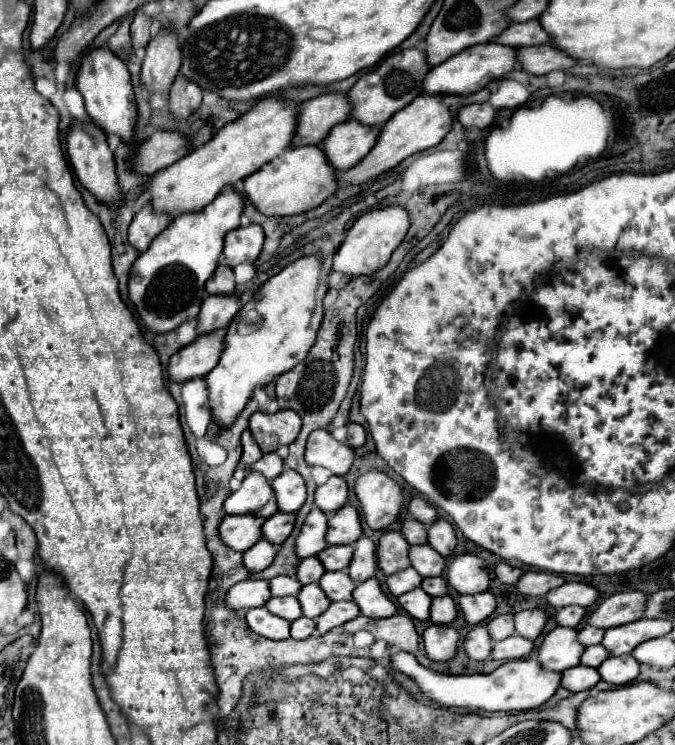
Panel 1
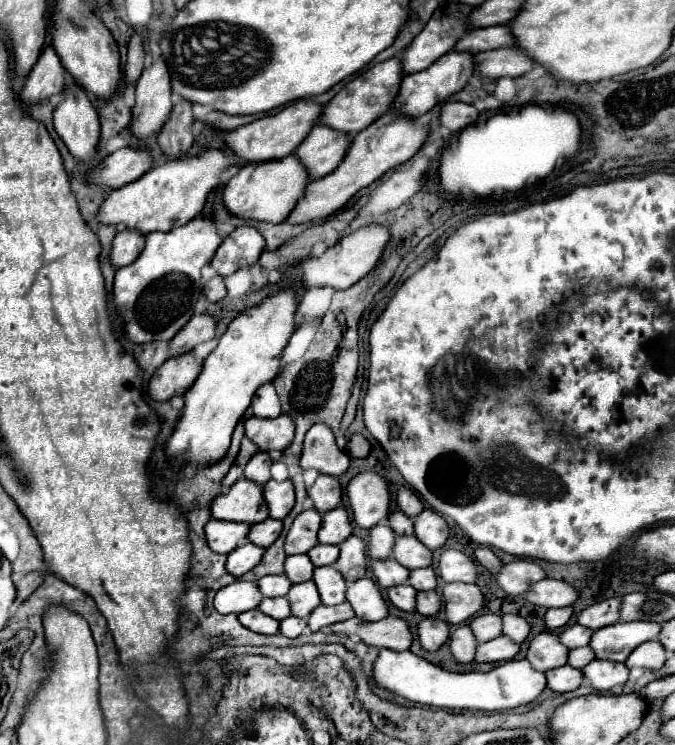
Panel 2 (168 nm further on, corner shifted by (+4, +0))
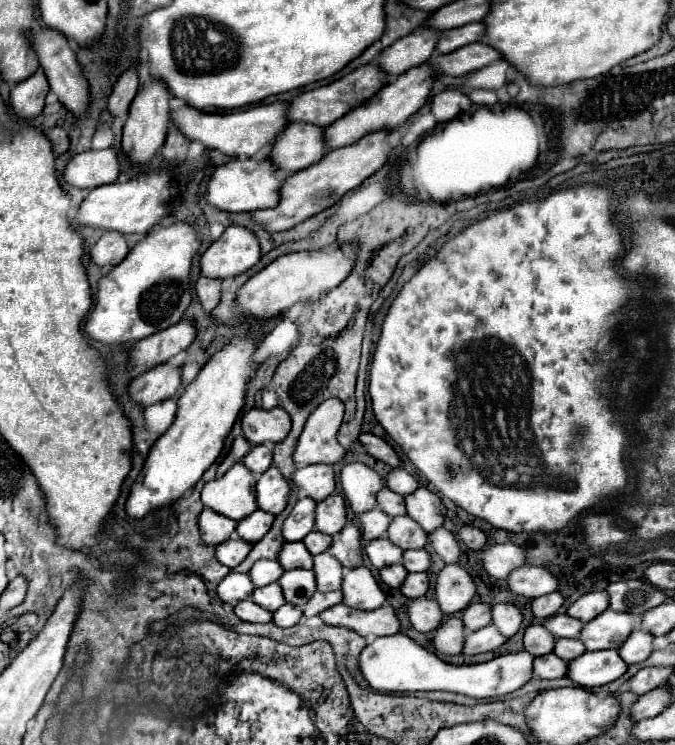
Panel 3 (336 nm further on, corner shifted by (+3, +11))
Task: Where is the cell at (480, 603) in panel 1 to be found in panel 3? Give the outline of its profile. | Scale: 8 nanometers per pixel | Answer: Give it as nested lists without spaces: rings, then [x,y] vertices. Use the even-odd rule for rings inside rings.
[[[448,564],[436,578],[436,600],[444,614],[458,614],[462,612],[472,596],[476,594],[476,586],[470,574],[460,568],[458,564]]]

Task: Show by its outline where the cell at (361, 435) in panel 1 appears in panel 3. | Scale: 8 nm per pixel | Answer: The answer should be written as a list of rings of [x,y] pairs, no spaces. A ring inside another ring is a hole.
[[[362,434],[362,436],[360,436],[360,442],[362,442],[362,446],[368,450],[368,454],[374,456],[376,460],[382,460],[382,462],[390,464],[392,468],[398,468],[398,466],[400,466],[398,454],[394,452],[394,448],[392,448],[384,438],[378,438],[378,436],[374,436],[374,434]]]

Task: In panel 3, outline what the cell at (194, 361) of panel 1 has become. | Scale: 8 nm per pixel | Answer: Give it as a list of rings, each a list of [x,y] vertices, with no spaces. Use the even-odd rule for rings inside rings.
[[[160,364],[138,378],[134,378],[128,386],[130,400],[140,404],[142,408],[148,408],[156,402],[172,398],[182,382],[182,370],[178,366]]]

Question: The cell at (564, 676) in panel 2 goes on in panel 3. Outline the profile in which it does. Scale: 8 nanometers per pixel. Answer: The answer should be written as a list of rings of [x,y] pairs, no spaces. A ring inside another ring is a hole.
[[[546,654],[546,656],[538,656],[534,658],[534,676],[536,678],[562,678],[566,676],[566,668],[568,662],[562,662],[562,658],[554,656],[554,654]]]

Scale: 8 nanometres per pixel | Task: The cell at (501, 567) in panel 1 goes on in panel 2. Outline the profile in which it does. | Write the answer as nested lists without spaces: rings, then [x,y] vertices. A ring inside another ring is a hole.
[[[479,547],[479,549],[475,549],[475,559],[477,559],[489,573],[493,573],[493,575],[501,573],[501,569],[503,569],[501,559],[499,559],[491,549],[487,549],[487,547]]]

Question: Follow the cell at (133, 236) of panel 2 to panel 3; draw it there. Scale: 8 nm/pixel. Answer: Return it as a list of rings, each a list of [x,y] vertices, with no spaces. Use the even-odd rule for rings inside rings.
[[[106,232],[92,248],[90,248],[90,260],[100,268],[112,268],[116,266],[126,254],[130,252],[130,246],[126,244],[124,236],[118,236],[118,232]]]

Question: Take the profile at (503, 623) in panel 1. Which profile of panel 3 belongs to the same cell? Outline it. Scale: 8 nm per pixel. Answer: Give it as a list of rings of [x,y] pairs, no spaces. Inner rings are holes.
[[[468,604],[468,608],[460,612],[460,620],[466,632],[474,632],[476,628],[488,626],[490,624],[490,604]]]

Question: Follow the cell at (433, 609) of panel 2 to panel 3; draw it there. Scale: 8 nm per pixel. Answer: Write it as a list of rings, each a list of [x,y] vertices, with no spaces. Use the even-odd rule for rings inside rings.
[[[416,572],[416,574],[408,574],[404,584],[400,586],[400,592],[406,596],[406,598],[418,598],[418,596],[424,596],[428,590],[428,576],[426,572]]]

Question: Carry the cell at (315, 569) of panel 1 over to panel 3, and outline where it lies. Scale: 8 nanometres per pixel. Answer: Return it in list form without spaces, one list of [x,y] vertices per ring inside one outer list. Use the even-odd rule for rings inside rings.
[[[284,542],[278,562],[282,564],[284,570],[294,570],[294,568],[312,568],[312,554],[306,550],[302,542]]]

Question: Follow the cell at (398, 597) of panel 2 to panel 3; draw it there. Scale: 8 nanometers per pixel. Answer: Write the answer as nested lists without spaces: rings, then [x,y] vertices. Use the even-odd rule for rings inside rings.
[[[392,564],[388,568],[382,568],[380,570],[380,578],[384,584],[392,586],[392,588],[400,588],[402,586],[402,580],[406,578],[406,568],[402,564]]]

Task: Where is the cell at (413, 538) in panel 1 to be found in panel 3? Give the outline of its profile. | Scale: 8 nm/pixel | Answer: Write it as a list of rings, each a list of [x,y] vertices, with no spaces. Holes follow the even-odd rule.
[[[382,488],[382,490],[378,492],[378,508],[380,508],[380,510],[384,510],[390,518],[406,514],[404,498],[402,498],[400,494],[392,492],[390,488]]]

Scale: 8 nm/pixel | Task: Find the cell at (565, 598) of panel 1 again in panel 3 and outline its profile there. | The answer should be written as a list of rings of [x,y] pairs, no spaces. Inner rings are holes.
[[[520,566],[510,572],[508,588],[526,598],[538,598],[558,590],[558,580],[542,566]]]

